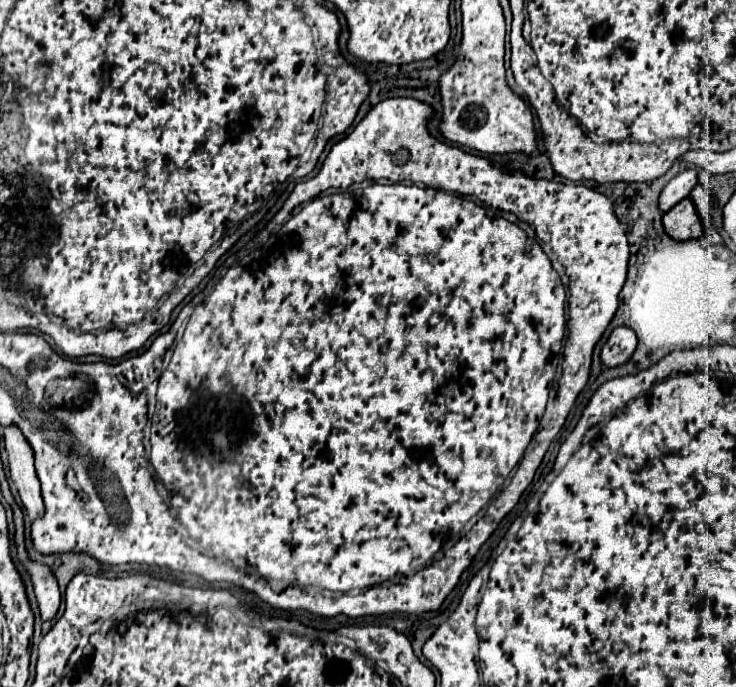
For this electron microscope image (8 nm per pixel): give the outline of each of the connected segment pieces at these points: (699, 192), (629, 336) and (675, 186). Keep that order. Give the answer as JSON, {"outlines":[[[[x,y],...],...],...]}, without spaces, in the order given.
{"outlines":[[[[697,185],[697,187],[691,191],[689,197],[691,197],[691,201],[695,203],[695,209],[699,211],[699,217],[701,217],[703,227],[709,229],[709,227],[711,227],[711,215],[709,215],[711,207],[709,207],[709,195],[707,195],[707,191],[705,191],[701,185]]],[[[615,327],[601,349],[601,363],[605,367],[623,365],[631,359],[635,347],[637,347],[635,331],[631,331],[629,327]]],[[[687,169],[683,173],[679,173],[677,177],[673,177],[661,191],[659,195],[659,211],[667,213],[671,207],[675,207],[681,199],[685,199],[689,195],[689,191],[697,185],[697,173]]]]}

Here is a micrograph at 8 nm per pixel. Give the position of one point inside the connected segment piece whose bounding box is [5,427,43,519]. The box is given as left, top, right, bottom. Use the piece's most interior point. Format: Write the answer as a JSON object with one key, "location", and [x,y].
{"location":[20,457]}

